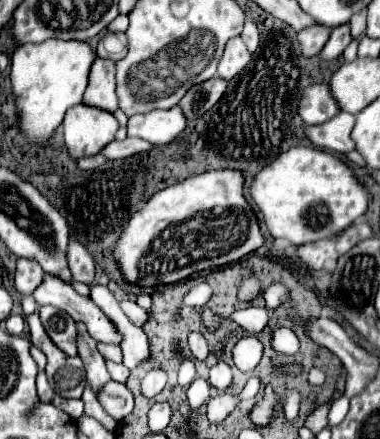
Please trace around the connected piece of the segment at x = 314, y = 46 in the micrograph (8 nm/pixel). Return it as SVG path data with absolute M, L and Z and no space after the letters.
M311 26L307 30L301 30L297 34L297 40L301 44L301 54L305 54L305 58L313 58L319 54L319 50L325 46L325 42L329 40L331 28L327 26Z

